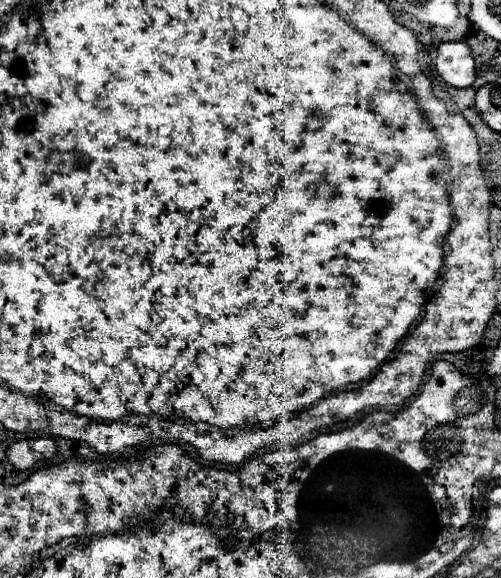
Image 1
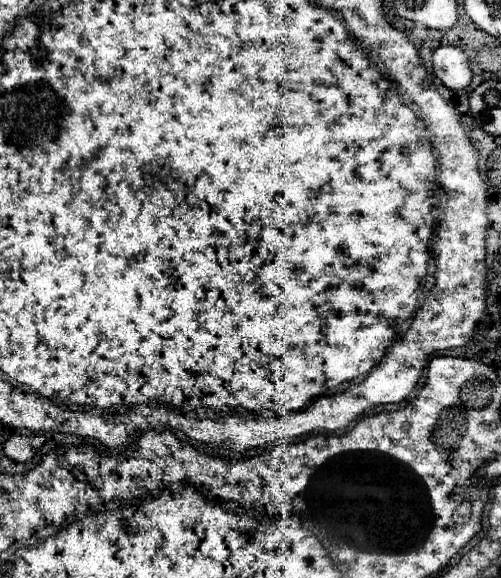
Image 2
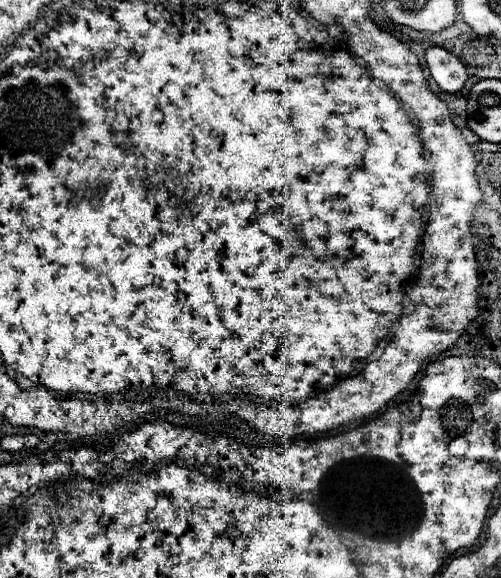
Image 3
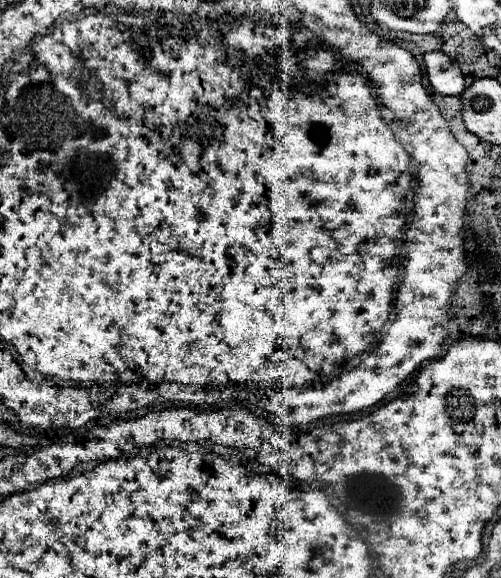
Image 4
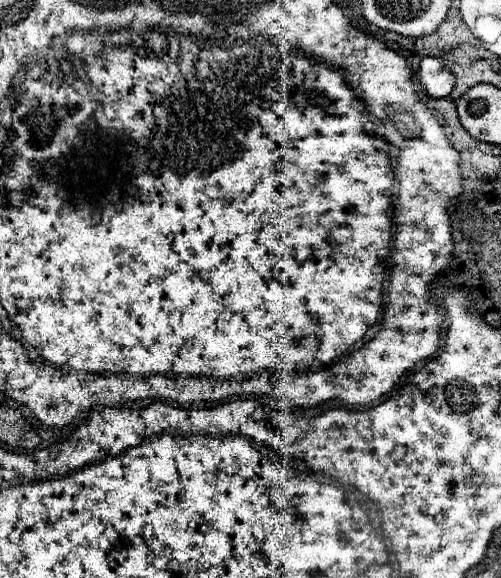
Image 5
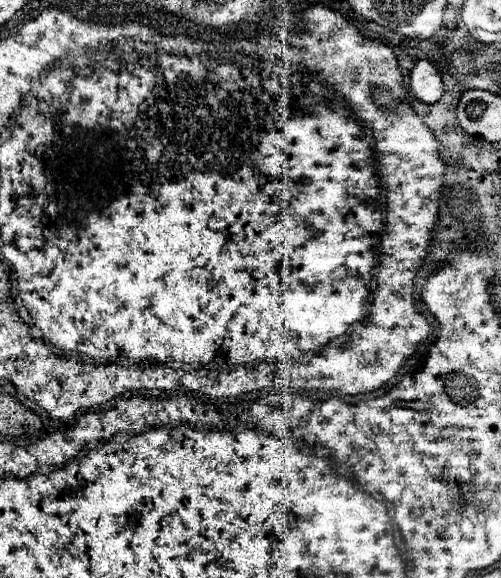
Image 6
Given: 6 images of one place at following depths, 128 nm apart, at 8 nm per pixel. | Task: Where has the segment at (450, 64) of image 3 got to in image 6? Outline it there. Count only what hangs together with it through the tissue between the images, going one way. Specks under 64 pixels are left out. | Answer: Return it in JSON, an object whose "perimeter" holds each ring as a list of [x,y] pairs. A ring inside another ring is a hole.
{"perimeter":[[[418,60],[410,72],[410,88],[424,104],[436,104],[444,94],[442,78],[430,60]]]}

